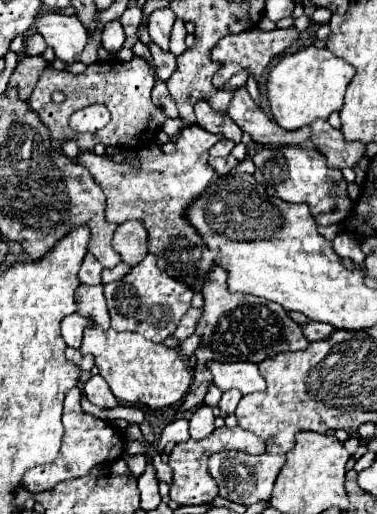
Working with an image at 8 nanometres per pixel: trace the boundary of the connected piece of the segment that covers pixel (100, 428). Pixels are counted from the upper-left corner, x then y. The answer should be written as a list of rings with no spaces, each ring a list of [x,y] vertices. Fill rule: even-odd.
[[[70,389],[66,393],[66,401],[64,401],[64,415],[62,415],[62,423],[64,423],[64,437],[62,437],[62,447],[58,457],[48,463],[48,465],[38,465],[28,469],[22,475],[22,487],[30,493],[40,493],[40,491],[50,491],[54,489],[56,483],[66,481],[66,479],[74,479],[74,477],[84,477],[92,467],[96,465],[108,465],[116,459],[120,459],[126,451],[126,439],[120,431],[116,431],[112,427],[110,421],[98,419],[90,413],[84,413],[80,407],[80,389]]]

